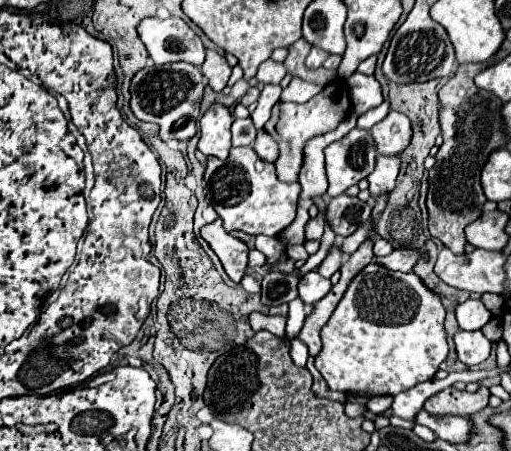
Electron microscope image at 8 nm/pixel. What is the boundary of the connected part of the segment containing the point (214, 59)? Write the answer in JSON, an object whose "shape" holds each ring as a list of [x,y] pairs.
{"shape":[[[206,50],[206,60],[202,64],[202,74],[206,76],[210,88],[214,92],[222,92],[230,78],[230,66],[224,56],[220,56],[214,50]]]}

